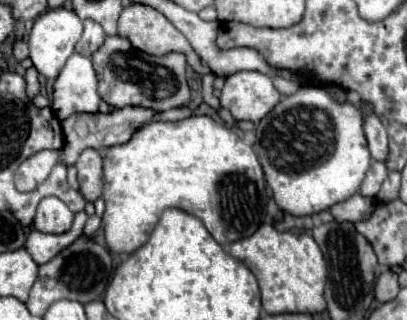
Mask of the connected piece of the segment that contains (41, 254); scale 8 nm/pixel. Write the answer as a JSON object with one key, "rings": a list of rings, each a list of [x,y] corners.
{"rings":[[[85,211],[77,213],[75,215],[75,221],[73,221],[73,227],[61,235],[47,235],[47,233],[41,233],[41,231],[31,231],[27,235],[27,243],[25,243],[25,249],[27,253],[33,257],[33,261],[37,265],[43,265],[47,261],[51,261],[59,251],[63,251],[65,247],[69,247],[83,231],[85,227],[85,221],[87,221],[87,215]]]}

